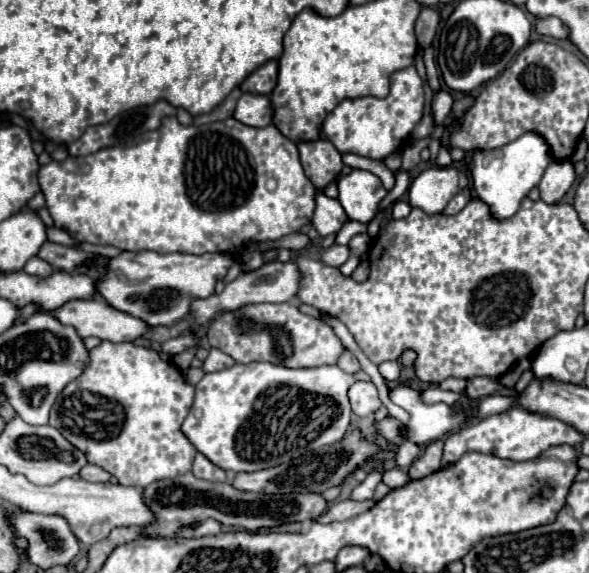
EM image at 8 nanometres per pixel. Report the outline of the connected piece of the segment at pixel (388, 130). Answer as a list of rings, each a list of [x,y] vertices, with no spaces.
[[[411,65],[391,75],[389,95],[385,99],[359,97],[341,101],[323,121],[323,133],[327,133],[327,139],[341,153],[355,153],[369,159],[385,159],[407,141],[413,127],[421,121],[423,111],[425,111],[423,81],[417,69]]]

